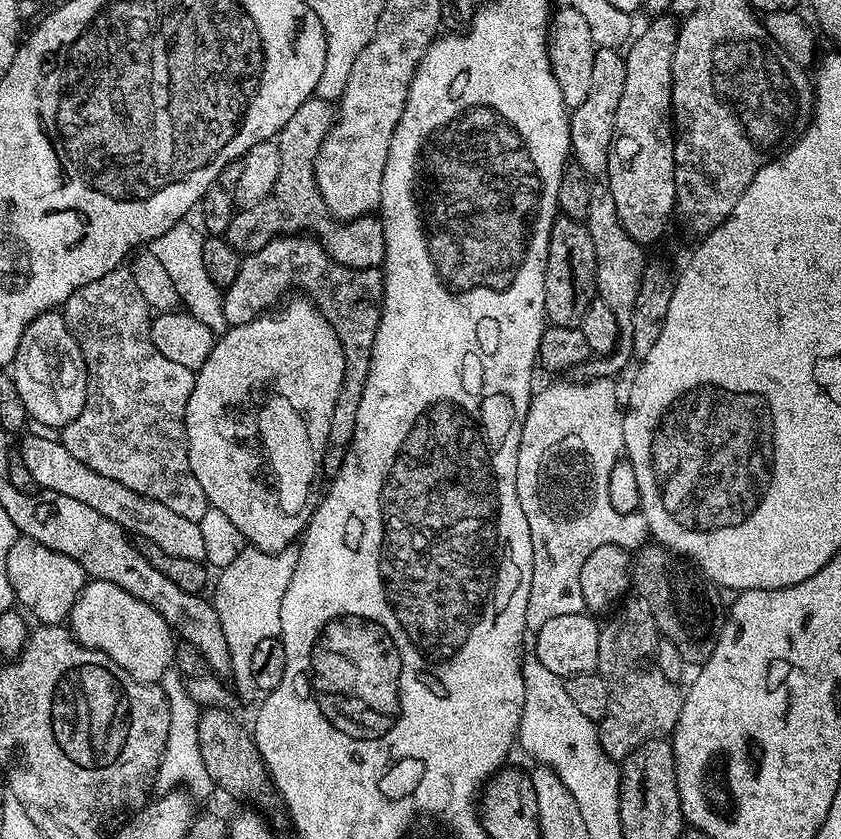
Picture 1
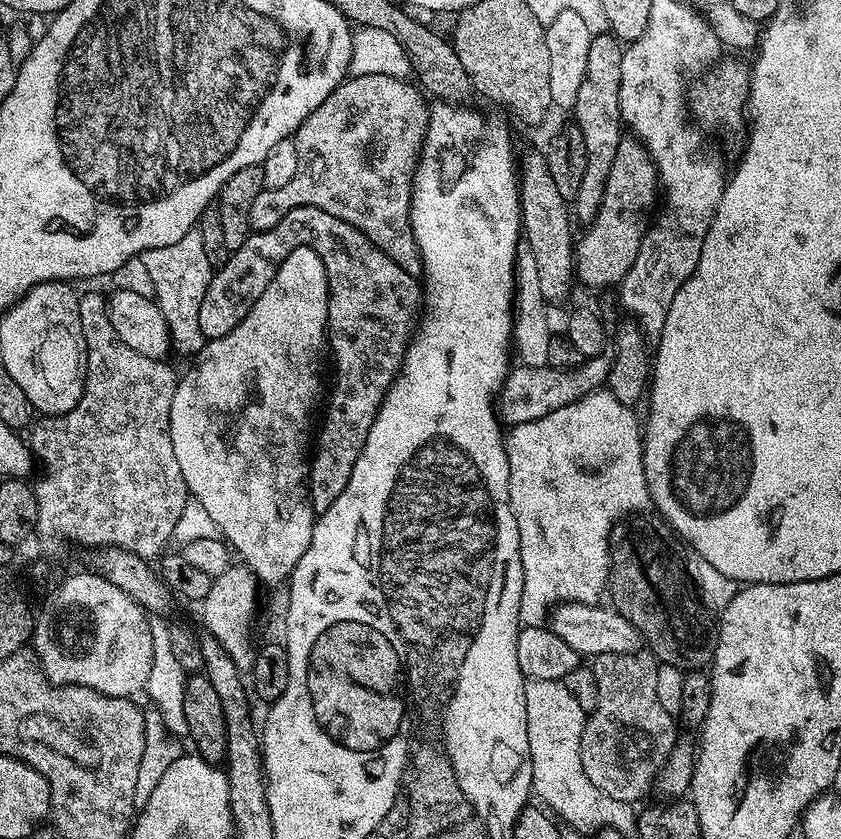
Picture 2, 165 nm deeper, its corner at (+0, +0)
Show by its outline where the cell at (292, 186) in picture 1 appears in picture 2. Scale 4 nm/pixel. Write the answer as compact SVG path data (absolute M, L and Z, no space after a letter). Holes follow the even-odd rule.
M386 74L349 75L298 126L294 137L294 178L286 186L265 188L254 198L250 206L252 232L278 226L290 210L314 206L364 232L402 270L419 273L420 251L410 226L412 173L428 129L429 111L429 101L415 83ZM372 140L376 143L376 156L368 157L367 148Z

